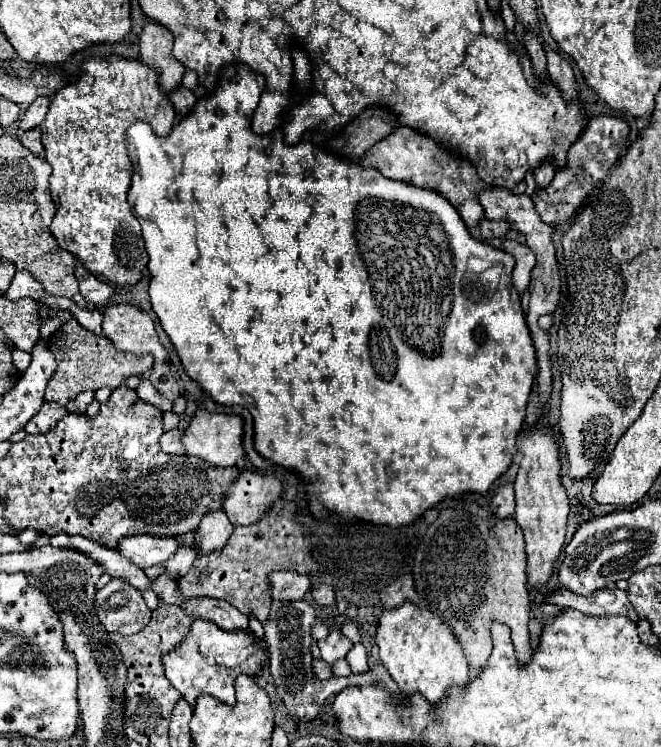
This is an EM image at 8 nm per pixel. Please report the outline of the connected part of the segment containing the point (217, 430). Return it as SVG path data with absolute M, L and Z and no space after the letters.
M199 409L193 415L189 427L185 429L183 447L189 455L205 459L209 465L235 467L245 457L245 451L243 451L243 419L239 415L209 413L205 409Z

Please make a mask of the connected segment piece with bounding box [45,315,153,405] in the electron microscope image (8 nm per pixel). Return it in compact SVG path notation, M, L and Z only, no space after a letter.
M71 315L69 321L57 327L57 331L47 341L49 351L55 355L57 369L53 373L53 379L47 383L45 401L55 401L61 405L67 405L73 401L81 391L97 391L101 387L121 387L131 375L145 375L153 367L153 357L145 355L133 355L129 351L117 351L105 335L95 335L79 325L79 321Z

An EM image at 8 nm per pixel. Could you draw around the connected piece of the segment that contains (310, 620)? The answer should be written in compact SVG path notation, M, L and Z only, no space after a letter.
M273 601L269 617L265 619L265 641L269 645L269 669L275 679L275 687L281 695L281 701L289 715L297 719L313 719L325 699L339 693L343 685L325 683L313 673L313 655L311 645L315 639L311 637L311 629L317 621L315 609L305 601Z

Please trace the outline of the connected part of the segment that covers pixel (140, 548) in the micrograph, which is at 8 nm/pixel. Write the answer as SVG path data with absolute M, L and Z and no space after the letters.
M133 535L125 537L119 543L121 555L137 563L141 569L163 565L179 549L177 537L155 537L155 535Z

